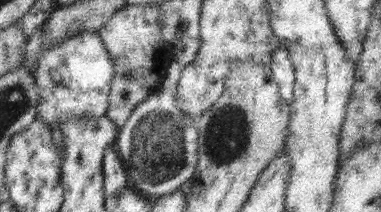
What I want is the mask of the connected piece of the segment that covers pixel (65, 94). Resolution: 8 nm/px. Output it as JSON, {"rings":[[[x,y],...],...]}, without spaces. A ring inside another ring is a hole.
{"rings":[[[39,23],[26,42],[22,66],[37,84],[37,117],[51,132],[61,130],[61,123],[71,117],[100,117],[106,114],[115,66],[99,33],[83,31],[65,41],[57,41],[55,45],[45,45],[43,23]]]}

